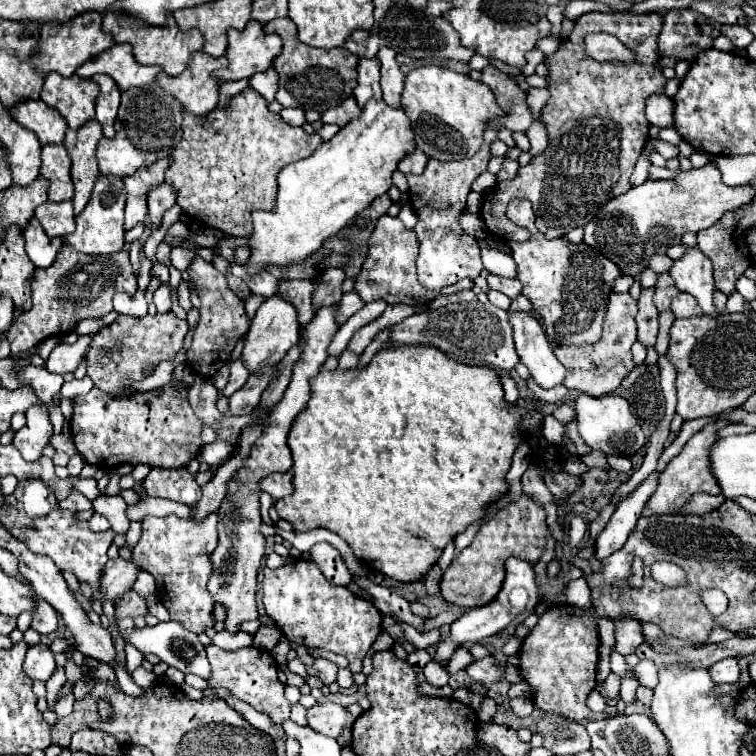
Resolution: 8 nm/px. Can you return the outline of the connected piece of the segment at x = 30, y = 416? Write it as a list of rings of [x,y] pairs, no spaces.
[[[42,401],[32,405],[26,411],[26,419],[26,425],[14,433],[14,445],[26,461],[36,461],[38,457],[42,457],[44,445],[54,435],[48,405]]]

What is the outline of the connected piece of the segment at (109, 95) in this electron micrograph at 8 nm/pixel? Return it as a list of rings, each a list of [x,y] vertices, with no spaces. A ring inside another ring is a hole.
[[[94,75],[94,83],[98,83],[100,93],[96,97],[96,119],[104,127],[104,137],[114,137],[114,121],[120,107],[120,89],[108,75]]]

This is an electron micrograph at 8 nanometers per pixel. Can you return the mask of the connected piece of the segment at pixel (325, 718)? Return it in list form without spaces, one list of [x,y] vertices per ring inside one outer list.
[[[318,703],[308,709],[308,727],[324,735],[340,737],[344,727],[352,729],[356,717],[338,703]]]

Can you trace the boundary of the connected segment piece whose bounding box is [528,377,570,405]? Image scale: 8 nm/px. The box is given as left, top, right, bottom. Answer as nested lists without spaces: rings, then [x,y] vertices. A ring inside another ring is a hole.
[[[532,377],[528,379],[528,387],[530,387],[532,395],[536,397],[536,401],[540,401],[544,405],[564,405],[568,401],[568,395],[570,395],[570,391],[564,385],[558,385],[554,389],[542,389],[534,383]]]

